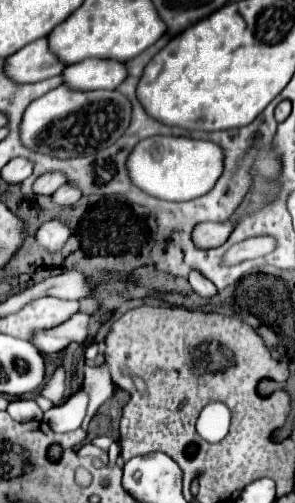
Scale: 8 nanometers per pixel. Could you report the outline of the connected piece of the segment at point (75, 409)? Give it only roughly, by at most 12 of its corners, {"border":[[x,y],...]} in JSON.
{"border":[[78,390],[44,416],[54,432],[81,427],[88,406]]}

